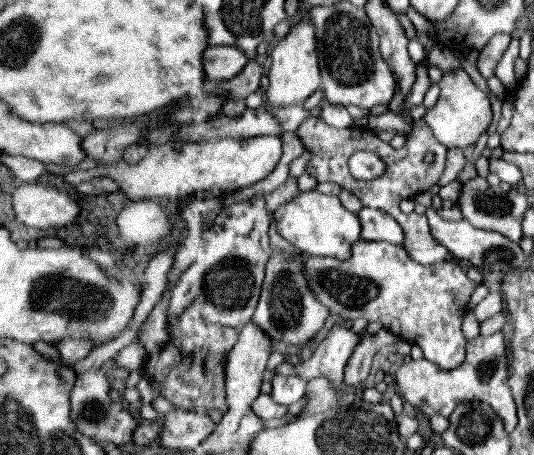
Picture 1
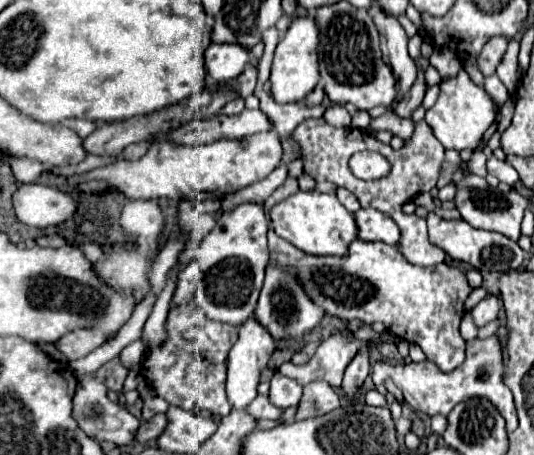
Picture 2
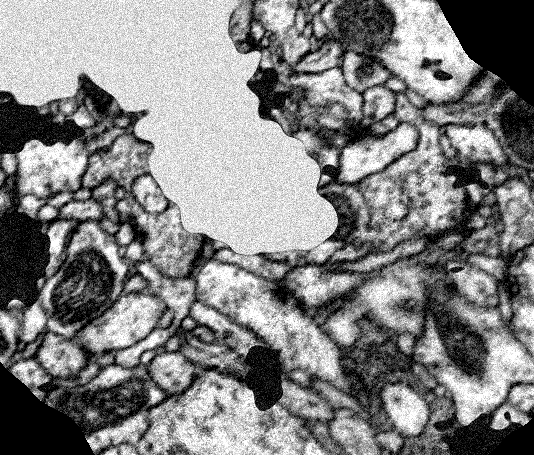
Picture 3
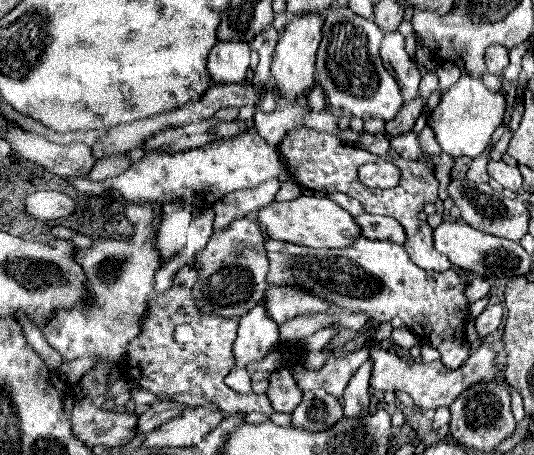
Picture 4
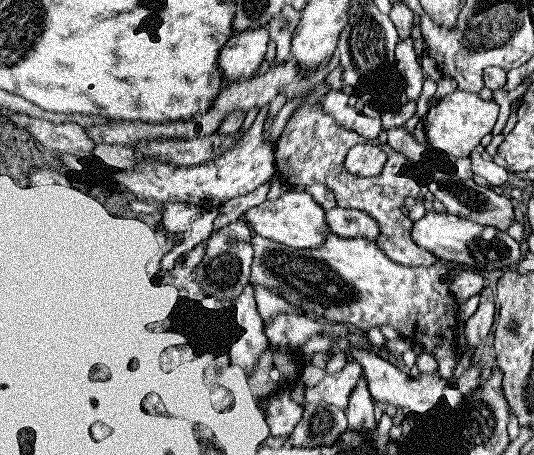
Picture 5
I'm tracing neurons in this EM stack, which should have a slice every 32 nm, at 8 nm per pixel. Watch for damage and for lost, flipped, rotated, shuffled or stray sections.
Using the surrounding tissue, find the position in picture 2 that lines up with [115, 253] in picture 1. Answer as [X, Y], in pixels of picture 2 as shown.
[115, 253]

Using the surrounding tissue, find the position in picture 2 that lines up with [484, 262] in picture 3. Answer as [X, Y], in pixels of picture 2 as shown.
[93, 362]

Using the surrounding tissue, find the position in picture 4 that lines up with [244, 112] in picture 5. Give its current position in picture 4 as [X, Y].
[236, 107]

